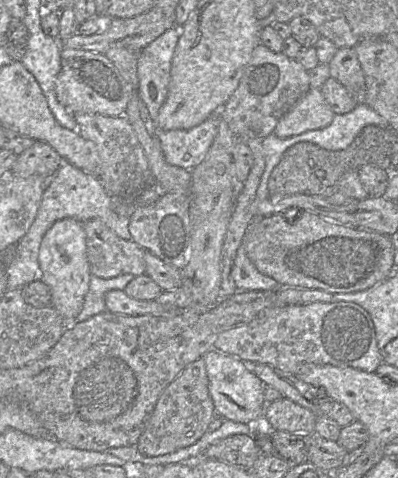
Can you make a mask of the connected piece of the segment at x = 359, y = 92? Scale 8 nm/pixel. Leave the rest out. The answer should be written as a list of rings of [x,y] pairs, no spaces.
[[[339,48],[328,63],[330,77],[340,82],[358,104],[364,104],[366,83],[354,48]]]

